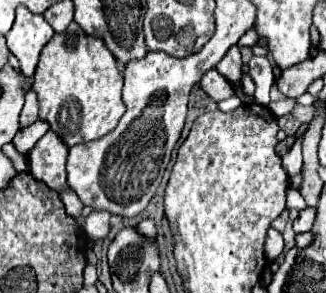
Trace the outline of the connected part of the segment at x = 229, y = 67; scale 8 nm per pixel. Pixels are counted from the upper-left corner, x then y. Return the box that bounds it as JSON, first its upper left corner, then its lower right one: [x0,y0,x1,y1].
[216,46,246,102]

